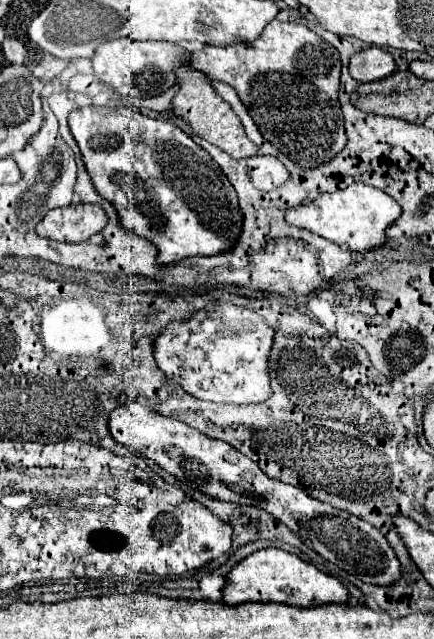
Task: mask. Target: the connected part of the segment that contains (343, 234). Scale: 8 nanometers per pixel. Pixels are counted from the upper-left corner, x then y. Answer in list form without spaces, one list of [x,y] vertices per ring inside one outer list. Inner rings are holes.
[[[353,183],[343,191],[323,193],[321,197],[309,203],[287,209],[285,221],[289,225],[313,231],[315,235],[321,235],[337,245],[347,243],[353,251],[365,251],[385,243],[385,229],[393,225],[393,221],[399,215],[401,215],[401,207],[385,191],[365,183]]]

